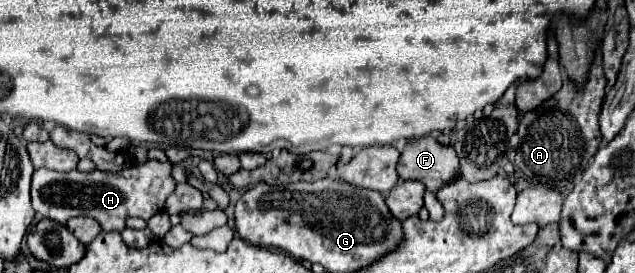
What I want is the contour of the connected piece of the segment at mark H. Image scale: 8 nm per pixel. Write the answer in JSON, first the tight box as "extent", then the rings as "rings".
{"extent":[32,161,176,233],"rings":[[[148,161],[144,165],[136,165],[118,173],[106,173],[106,171],[92,171],[92,173],[80,173],[78,169],[70,171],[70,173],[58,173],[52,169],[36,169],[32,175],[32,207],[36,213],[40,213],[42,217],[54,219],[58,223],[66,223],[72,217],[84,215],[84,217],[92,217],[96,219],[104,231],[116,231],[122,233],[122,229],[126,229],[126,219],[128,217],[140,217],[140,219],[150,219],[152,215],[160,213],[164,209],[164,203],[168,199],[168,195],[176,189],[176,181],[172,177],[172,163],[160,163],[160,161]]]}

